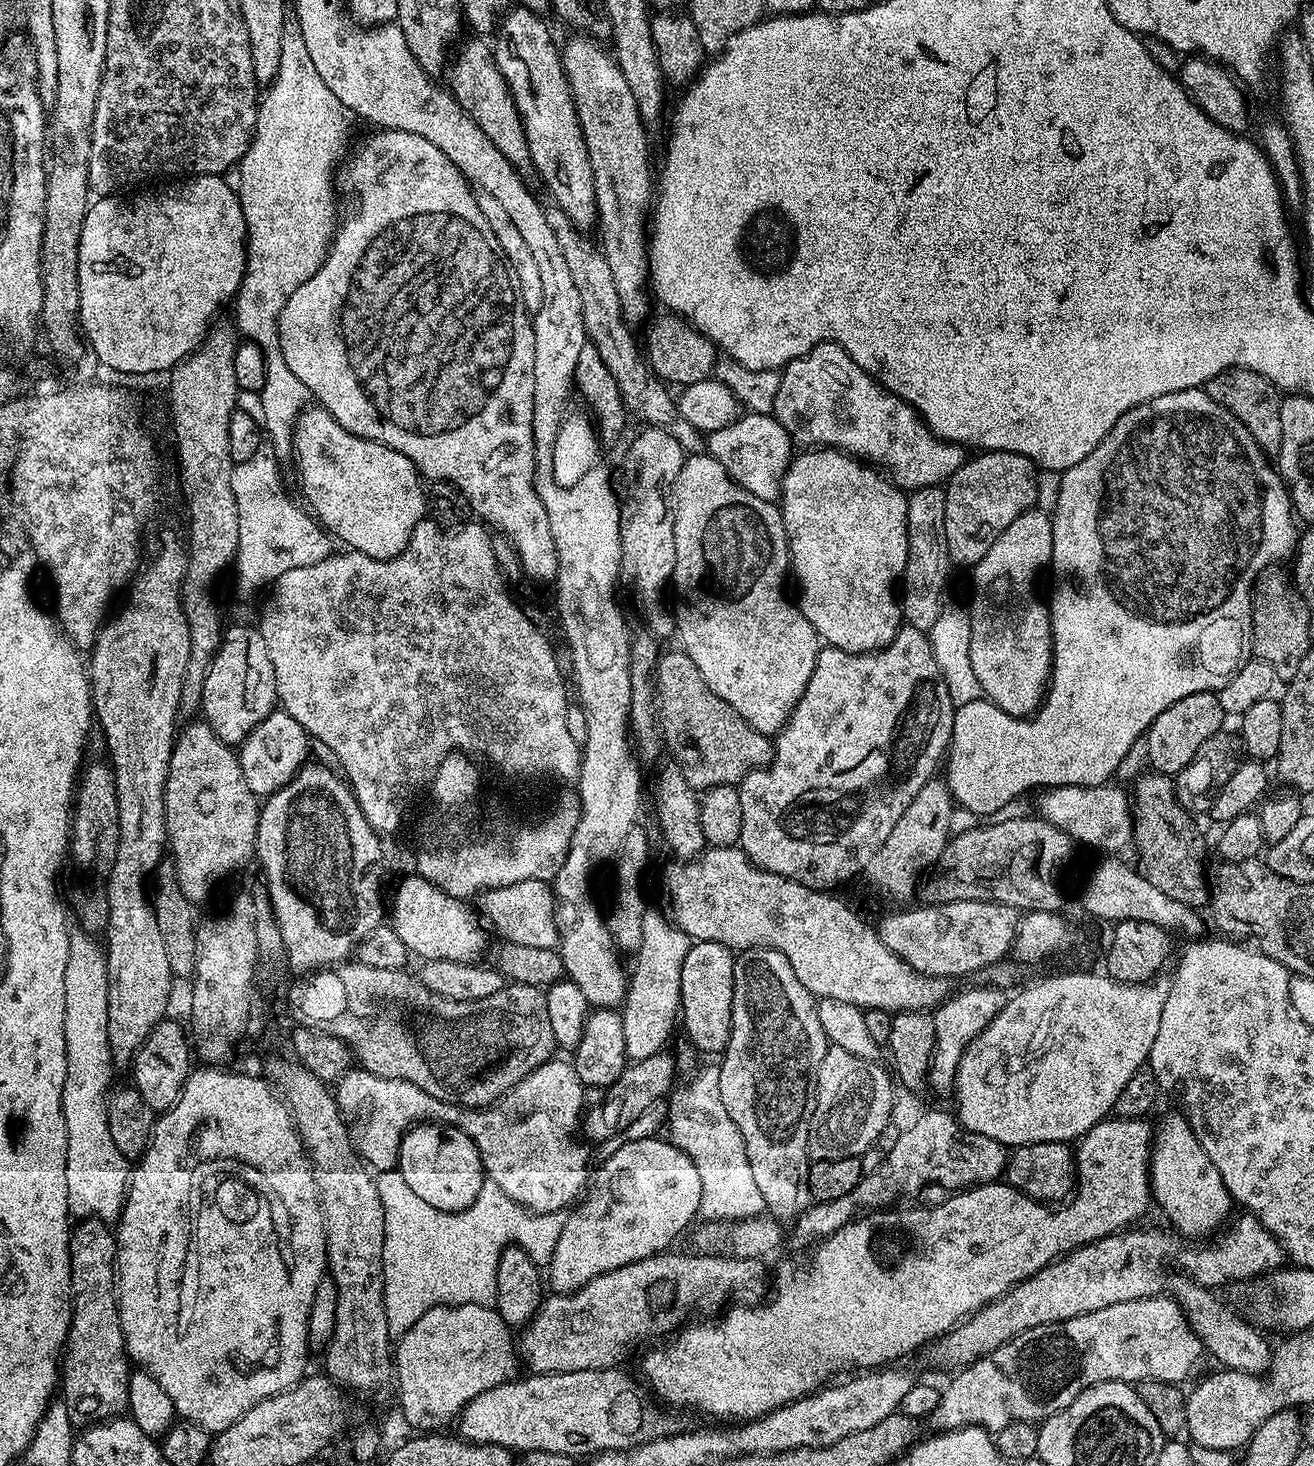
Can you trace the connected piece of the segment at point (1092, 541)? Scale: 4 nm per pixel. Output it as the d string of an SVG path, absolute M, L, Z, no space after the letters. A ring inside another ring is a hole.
M1203 387L1187 388L1186 390L1178 390L1174 394L1162 394L1158 398L1150 398L1146 402L1142 402L1138 406L1134 406L1130 410L1126 410L1122 414L1122 418L1118 418L1118 422L1114 422L1112 429L1106 434L1106 438L1102 438L1102 442L1098 442L1098 446L1094 446L1094 450L1090 450L1090 454L1086 454L1086 458L1082 458L1082 462L1078 462L1074 466L1070 466L1062 474L1061 489L1058 490L1058 498L1056 509L1051 513L1052 529L1054 530L1054 550L1052 551L1052 562L1050 565L1050 576L1056 581L1052 584L1052 600L1047 601L1048 617L1050 618L1050 626L1052 627L1052 670L1050 673L1050 683L1046 689L1046 695L1039 708L1032 713L1031 716L1019 721L1020 728L1016 728L1018 724L1017 717L1007 716L1004 712L997 711L996 716L988 716L988 708L990 704L987 699L981 698L974 702L966 702L959 705L952 713L952 743L946 753L946 765L948 764L948 776L946 775L946 783L952 791L952 799L959 807L970 811L979 818L988 818L996 814L1000 808L1006 806L1014 800L1015 792L1024 792L1027 788L1039 789L1041 786L1051 786L1053 788L1061 788L1062 786L1082 786L1089 788L1090 786L1098 786L1099 784L1109 783L1116 776L1118 766L1122 762L1122 758L1126 758L1130 746L1134 746L1134 742L1141 739L1147 733L1148 727L1154 722L1154 718L1158 718L1158 714L1162 714L1162 710L1166 710L1166 706L1174 706L1174 702L1178 702L1178 698L1186 698L1186 694L1198 694L1199 692L1216 692L1222 686L1226 686L1226 682L1230 682L1230 678L1234 678L1234 674L1238 674L1238 670L1243 666L1246 657L1250 652L1249 636L1252 633L1252 593L1253 584L1256 576L1268 564L1274 564L1283 561L1283 556L1291 557L1294 549L1298 544L1298 528L1296 532L1297 521L1294 519L1292 510L1292 499L1288 497L1288 488L1284 485L1280 478L1280 473L1275 467L1268 465L1269 457L1260 449L1258 442L1250 434L1250 430L1246 430L1246 426L1242 426L1242 422L1238 422L1238 418L1234 418L1234 414L1230 414L1230 410L1220 408L1218 402L1214 402L1204 392ZM1000 744L1004 744L1004 756L1008 760L1012 760L1017 756L1024 763L1024 769L1021 772L1012 772L1008 776L1008 781L1000 788Z

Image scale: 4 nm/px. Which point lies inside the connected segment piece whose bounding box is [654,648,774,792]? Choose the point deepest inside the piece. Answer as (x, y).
(712, 744)

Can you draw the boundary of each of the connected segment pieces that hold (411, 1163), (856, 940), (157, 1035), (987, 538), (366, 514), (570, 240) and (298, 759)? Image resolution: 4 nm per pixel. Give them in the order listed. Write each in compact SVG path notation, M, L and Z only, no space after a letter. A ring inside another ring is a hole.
M431 1122L415 1125L404 1133L398 1171L418 1198L447 1212L461 1212L469 1208L474 1198L478 1198L478 1190L482 1190L486 1179L482 1158L472 1139L449 1124Z
M739 846L705 847L704 851L683 862L675 862L664 872L664 888L672 907L670 919L693 941L709 940L733 950L773 948L782 953L798 974L798 982L820 1000L850 1002L862 1009L877 1008L891 1014L935 1010L948 999L949 981L943 976L927 976L914 970L880 940L879 931L856 916L856 912L828 890L817 890L785 876L767 872L752 863Z
M165 1018L154 1026L154 1030L149 1033L136 1051L130 1065L131 1083L138 1090L138 1094L146 1098L146 1102L153 1110L170 1109L179 1098L184 1083L188 1081L188 1073L194 1067L192 1056L194 1060L194 1052L190 1047L190 1036L185 1025L183 1028L178 1021Z
M981 451L965 459L964 464L953 476L946 481L944 493L946 494L946 546L948 557L953 565L968 564L975 566L982 558L986 558L986 550L994 546L998 534L1014 522L1022 513L1037 507L1036 495L1038 494L1037 473L1038 465L1030 458L1013 452L986 452Z
M308 406L295 422L295 458L300 488L308 499L311 515L337 541L344 543L341 545L366 554L371 560L389 560L406 550L414 526L426 516L426 488L416 471L416 463L406 458L406 454L373 440L363 440L341 426L326 409Z
M555 204L545 207L546 222L554 232L558 246L565 257L566 266L573 275L574 286L582 301L583 326L589 343L599 351L606 370L614 374L619 392L623 394L624 406L636 419L644 420L648 426L666 426L670 434L676 432L673 415L662 411L662 400L668 396L669 389L663 381L657 380L643 358L638 340L630 332L631 327L621 312L621 299L614 287L613 271L606 262L599 247L585 237L581 229L573 226L570 218ZM668 391L668 392L667 392Z
M273 710L262 722L258 722L258 726L254 726L254 730L250 730L238 745L242 772L252 793L258 798L267 798L276 789L284 787L309 759L308 744L308 733L286 711Z

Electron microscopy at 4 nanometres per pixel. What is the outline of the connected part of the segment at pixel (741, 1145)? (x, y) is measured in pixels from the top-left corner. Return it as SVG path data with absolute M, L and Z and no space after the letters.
M719 1067L698 1069L696 1077L679 1088L680 1085L667 1097L666 1132L671 1143L686 1153L698 1168L698 1179L702 1182L699 1215L708 1222L735 1222L761 1215L765 1211L764 1199L750 1171L746 1142L742 1142L734 1118L722 1106Z

